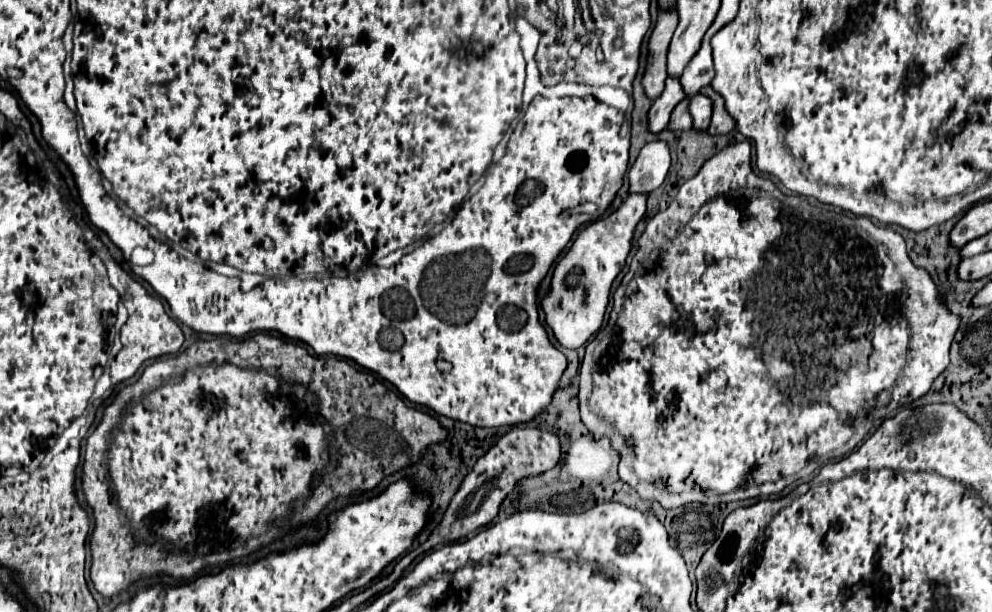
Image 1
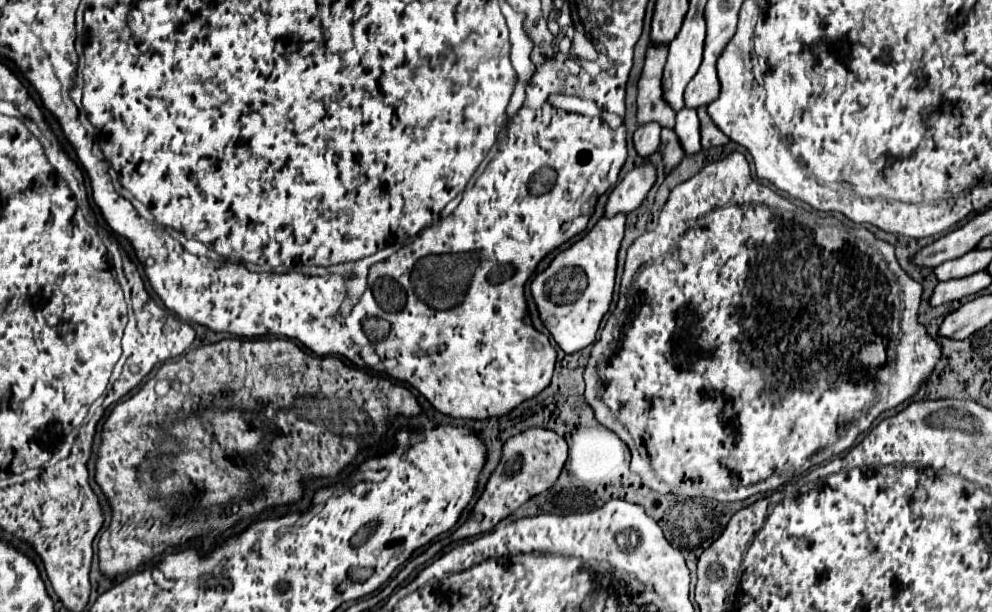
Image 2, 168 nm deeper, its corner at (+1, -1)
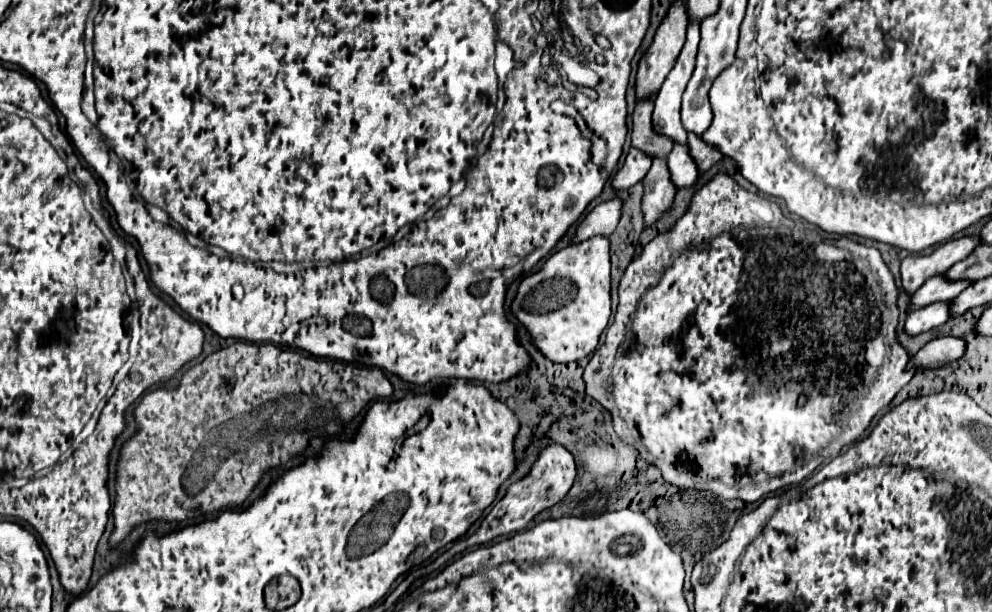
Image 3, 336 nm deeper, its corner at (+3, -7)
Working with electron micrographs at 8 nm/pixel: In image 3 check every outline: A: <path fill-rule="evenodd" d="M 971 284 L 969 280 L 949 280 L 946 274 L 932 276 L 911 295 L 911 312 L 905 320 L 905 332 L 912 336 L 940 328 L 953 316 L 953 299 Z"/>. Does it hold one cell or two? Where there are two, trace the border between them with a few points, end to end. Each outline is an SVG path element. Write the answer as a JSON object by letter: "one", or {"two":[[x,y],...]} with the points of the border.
{"A":{"two":[[952,301],[940,300],[911,310]]}}

